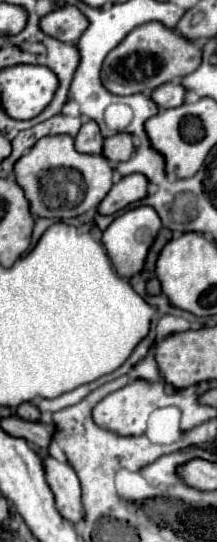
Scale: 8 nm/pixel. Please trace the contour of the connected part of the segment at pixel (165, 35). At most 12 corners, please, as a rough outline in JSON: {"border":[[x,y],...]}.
{"border":[[161,23],[103,61],[113,95],[151,95],[193,73],[201,47]]}

